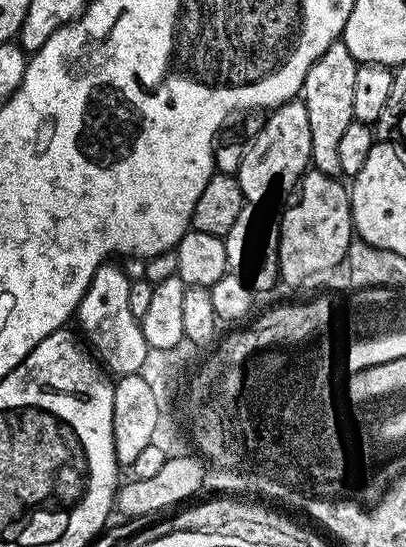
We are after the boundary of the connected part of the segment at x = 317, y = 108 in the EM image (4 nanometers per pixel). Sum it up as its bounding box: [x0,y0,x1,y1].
[300,39,359,178]

